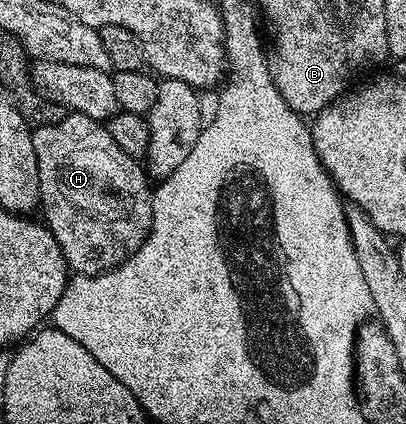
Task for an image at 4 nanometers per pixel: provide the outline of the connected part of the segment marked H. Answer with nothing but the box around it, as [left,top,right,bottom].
[33,112,153,277]

